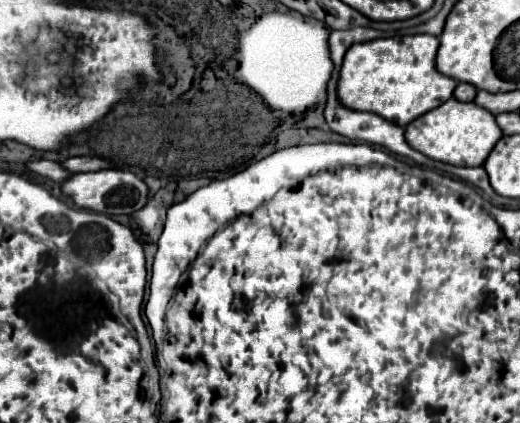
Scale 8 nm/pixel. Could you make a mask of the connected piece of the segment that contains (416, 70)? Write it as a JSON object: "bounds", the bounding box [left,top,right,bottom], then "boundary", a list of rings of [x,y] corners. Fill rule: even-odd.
{"bounds":[337,34,457,126],"boundary":[[[431,34],[379,38],[351,46],[347,50],[339,80],[337,96],[343,106],[359,112],[373,112],[397,126],[407,126],[421,114],[447,102],[457,82],[437,72],[435,54],[439,40]]]}

